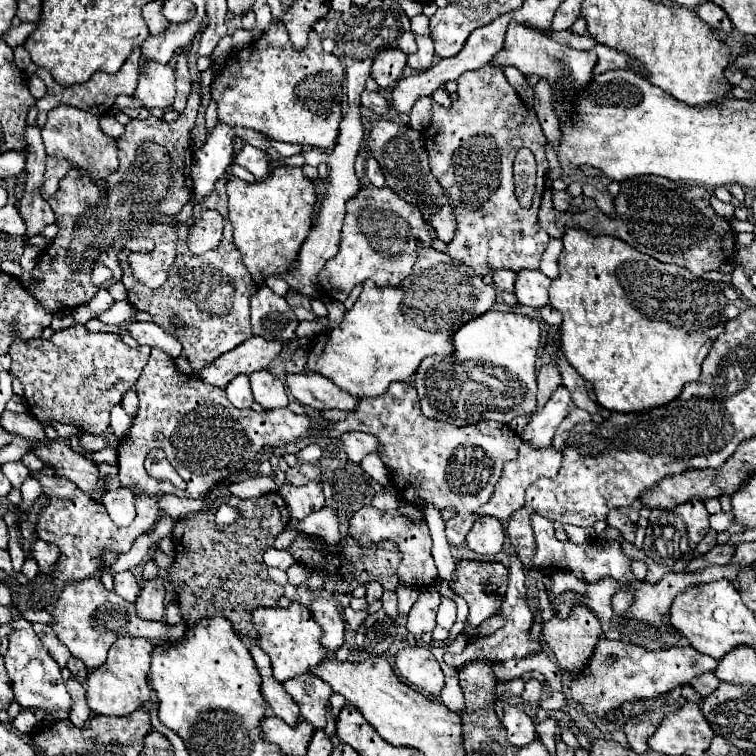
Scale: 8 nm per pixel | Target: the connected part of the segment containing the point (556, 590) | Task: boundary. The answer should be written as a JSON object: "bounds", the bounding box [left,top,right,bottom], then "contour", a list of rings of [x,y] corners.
{"bounds":[551,571,586,595],"contour":[[[554,571],[551,578],[553,580],[552,592],[555,595],[559,595],[567,590],[575,590],[578,593],[586,592],[585,580],[576,578],[571,572]]]}

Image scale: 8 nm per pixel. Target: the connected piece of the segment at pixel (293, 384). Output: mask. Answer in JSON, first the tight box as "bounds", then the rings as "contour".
{"bounds":[286,371,358,411],"contour":[[[304,371],[298,375],[288,375],[286,383],[290,387],[290,393],[302,405],[308,405],[316,411],[328,411],[328,409],[352,411],[358,403],[358,399],[336,387],[330,379],[322,377],[320,373]]]}

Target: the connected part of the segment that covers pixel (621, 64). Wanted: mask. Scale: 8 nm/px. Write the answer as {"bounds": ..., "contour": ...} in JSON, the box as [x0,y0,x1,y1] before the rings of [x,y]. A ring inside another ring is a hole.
{"bounds":[594,45,636,73],"contour":[[[596,45],[594,47],[596,55],[598,55],[598,63],[594,67],[594,73],[606,73],[610,69],[630,69],[632,71],[632,65],[636,63],[634,59],[630,59],[626,53],[622,51],[614,51],[606,45]]]}

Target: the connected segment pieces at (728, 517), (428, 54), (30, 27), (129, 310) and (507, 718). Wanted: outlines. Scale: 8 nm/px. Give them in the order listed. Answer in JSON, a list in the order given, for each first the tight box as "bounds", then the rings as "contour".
[{"bounds":[710,513,734,533],"contour":[[[716,513],[716,515],[710,515],[710,527],[718,533],[726,531],[730,525],[734,525],[734,515],[732,513]]]},{"bounds":[408,35,434,71],"contour":[[[416,35],[418,51],[408,55],[408,65],[414,71],[426,71],[434,63],[434,43],[428,35]]]},{"bounds":[4,23,36,47],"contour":[[[20,23],[18,27],[10,27],[6,33],[4,33],[4,41],[10,45],[10,47],[18,47],[18,45],[24,45],[24,41],[30,37],[30,33],[36,29],[34,23]]]},{"bounds":[98,301,136,325],"contour":[[[116,301],[108,311],[104,311],[98,319],[108,325],[122,325],[124,321],[132,319],[136,315],[136,309],[128,301]]]},{"bounds":[502,703,536,747],"contour":[[[514,703],[510,707],[506,707],[504,711],[504,719],[502,719],[506,731],[508,731],[508,741],[516,747],[528,745],[536,739],[536,729],[534,729],[534,721],[532,717],[524,711],[524,707],[520,703]]]}]

